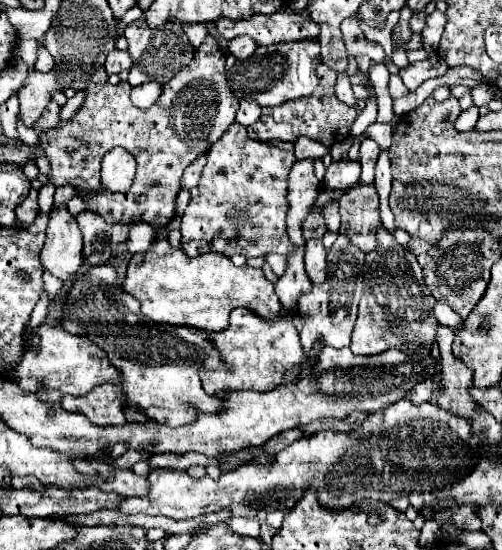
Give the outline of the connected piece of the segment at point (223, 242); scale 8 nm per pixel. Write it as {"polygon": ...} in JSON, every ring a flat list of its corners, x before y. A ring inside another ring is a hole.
{"polygon":[[233,122,205,156,207,164,199,178,199,194,191,198,183,212,181,250,189,258,197,258,207,252,231,254,243,250,243,246,271,242,271,252,291,254,293,242,287,236,285,220,289,208,287,174,295,162,293,152,253,140,245,126]]}

